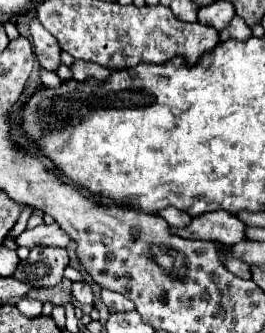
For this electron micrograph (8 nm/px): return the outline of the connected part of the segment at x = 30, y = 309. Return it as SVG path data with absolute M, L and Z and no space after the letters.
M22 297L18 303L16 303L18 311L26 317L38 317L42 313L42 303L38 299L28 299L28 297Z

